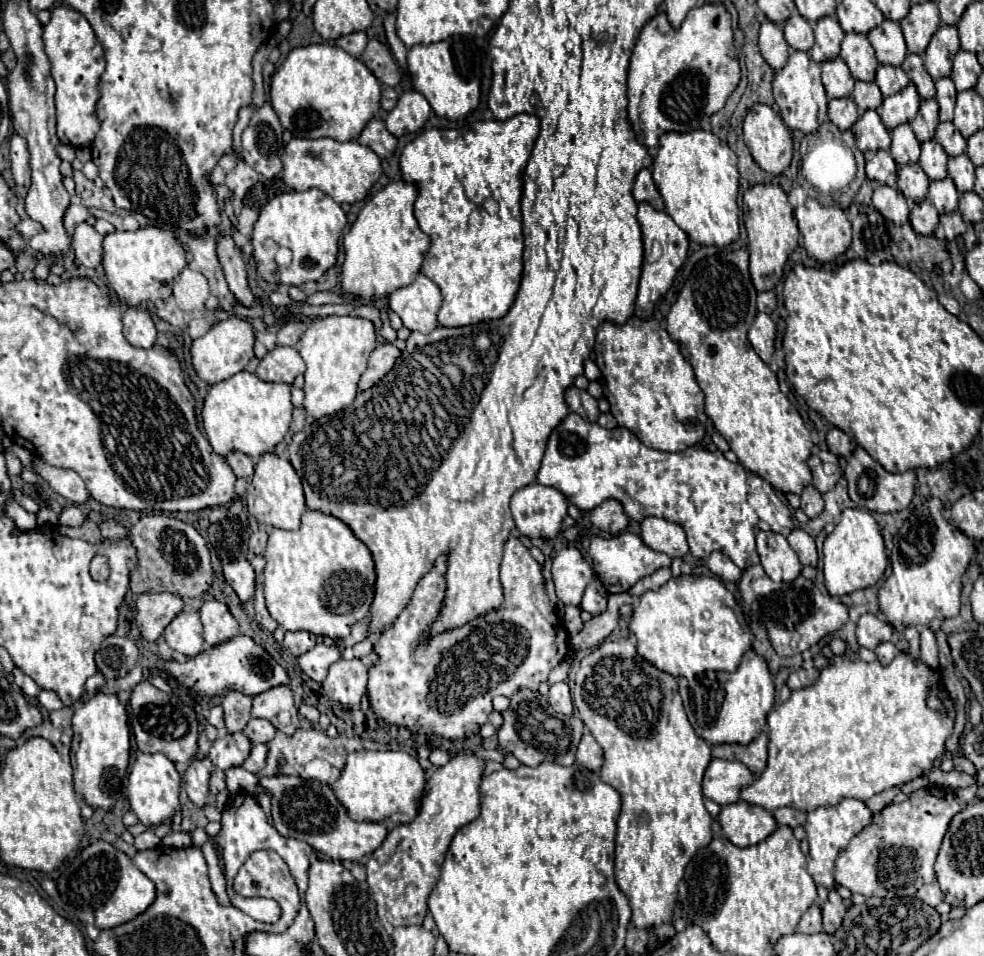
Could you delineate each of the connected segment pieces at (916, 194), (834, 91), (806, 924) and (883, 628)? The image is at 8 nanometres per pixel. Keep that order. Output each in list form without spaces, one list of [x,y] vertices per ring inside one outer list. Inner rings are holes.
[[[917,163],[899,167],[897,189],[899,189],[909,201],[913,201],[913,203],[923,201],[923,199],[927,197],[929,177],[925,177],[925,171],[923,171]]]
[[[841,57],[833,61],[823,61],[821,73],[823,73],[823,85],[829,99],[849,97],[853,93],[855,79],[849,73],[849,67],[845,65],[845,61],[841,61]]]
[[[813,903],[801,917],[801,923],[797,927],[799,933],[819,933],[821,931],[821,907]]]
[[[861,615],[861,619],[857,621],[857,641],[861,647],[867,649],[875,649],[879,643],[889,641],[893,635],[893,627],[879,615]]]

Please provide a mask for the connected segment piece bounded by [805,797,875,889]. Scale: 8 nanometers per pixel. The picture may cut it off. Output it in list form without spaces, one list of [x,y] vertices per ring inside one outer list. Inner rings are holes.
[[[847,797],[843,801],[839,801],[837,805],[829,805],[829,807],[817,807],[815,811],[807,813],[807,823],[805,823],[805,831],[807,831],[807,841],[809,841],[809,853],[807,853],[807,869],[811,873],[811,877],[815,879],[817,885],[823,885],[825,889],[835,889],[835,859],[837,853],[841,849],[845,849],[845,845],[849,845],[849,841],[867,825],[873,823],[875,811],[867,807],[865,801],[861,799],[853,799]]]

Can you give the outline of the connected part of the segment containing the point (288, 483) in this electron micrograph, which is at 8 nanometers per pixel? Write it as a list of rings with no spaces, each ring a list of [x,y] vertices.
[[[265,453],[255,463],[255,475],[251,489],[247,493],[247,509],[259,523],[279,527],[279,529],[299,529],[301,515],[305,513],[305,495],[301,479],[297,477],[293,465],[273,453]]]

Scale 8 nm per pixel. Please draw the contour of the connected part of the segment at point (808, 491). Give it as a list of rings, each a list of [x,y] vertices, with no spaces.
[[[807,485],[803,489],[803,493],[801,493],[801,509],[807,513],[807,517],[817,517],[823,511],[821,493],[813,485]]]

